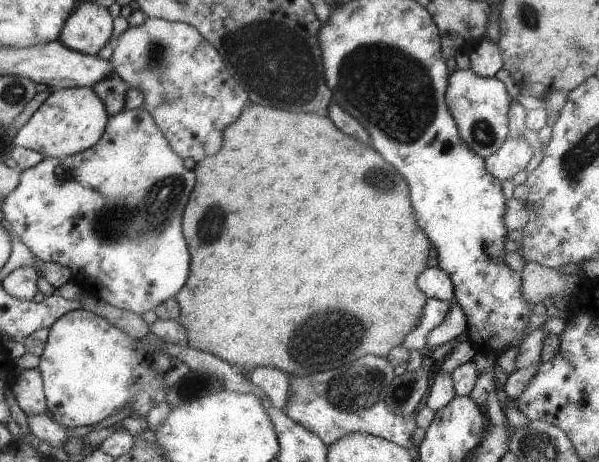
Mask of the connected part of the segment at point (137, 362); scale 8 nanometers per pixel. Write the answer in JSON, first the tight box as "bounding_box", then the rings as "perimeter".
{"bounding_box":[38,309,165,426],"perimeter":[[[83,309],[63,313],[51,324],[42,353],[38,356],[38,366],[47,411],[61,426],[97,425],[106,416],[120,408],[128,407],[132,414],[146,414],[153,402],[165,401],[161,388],[163,377],[152,371],[151,356],[133,346],[133,340],[121,329],[109,324],[107,320]]]}

